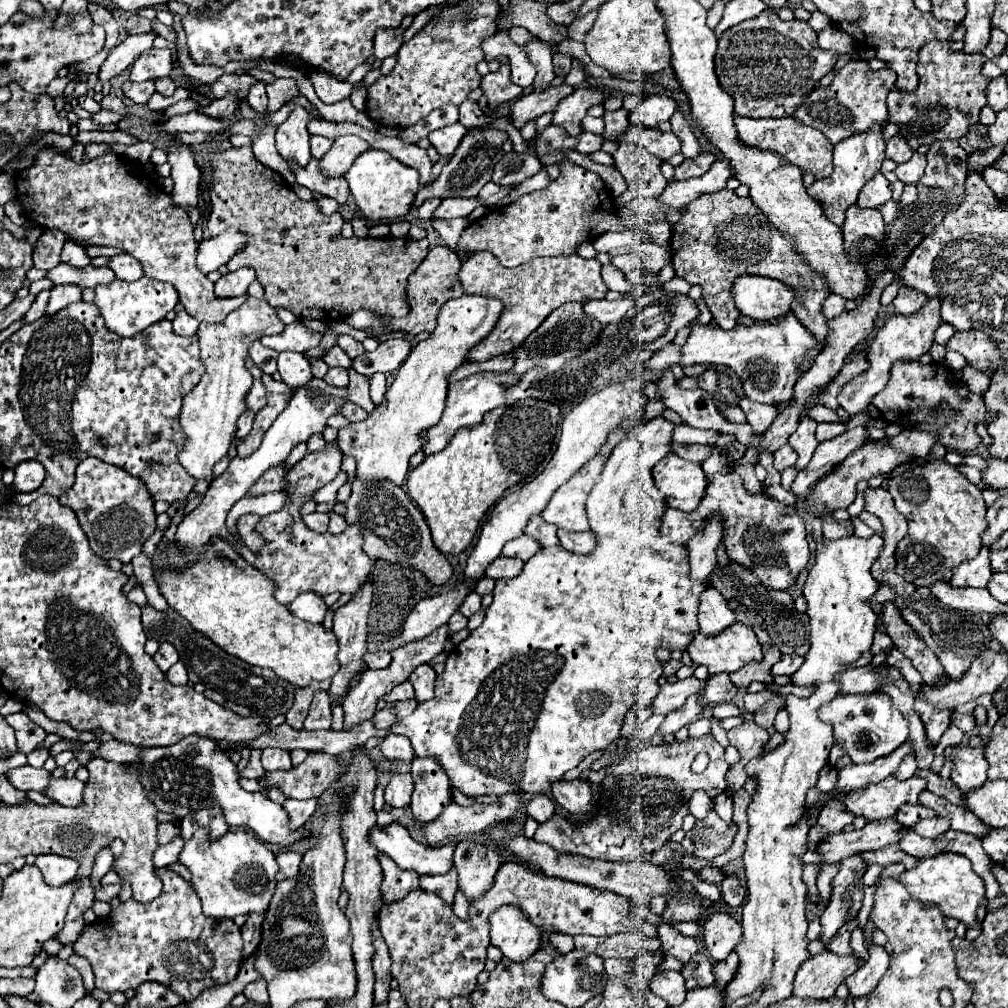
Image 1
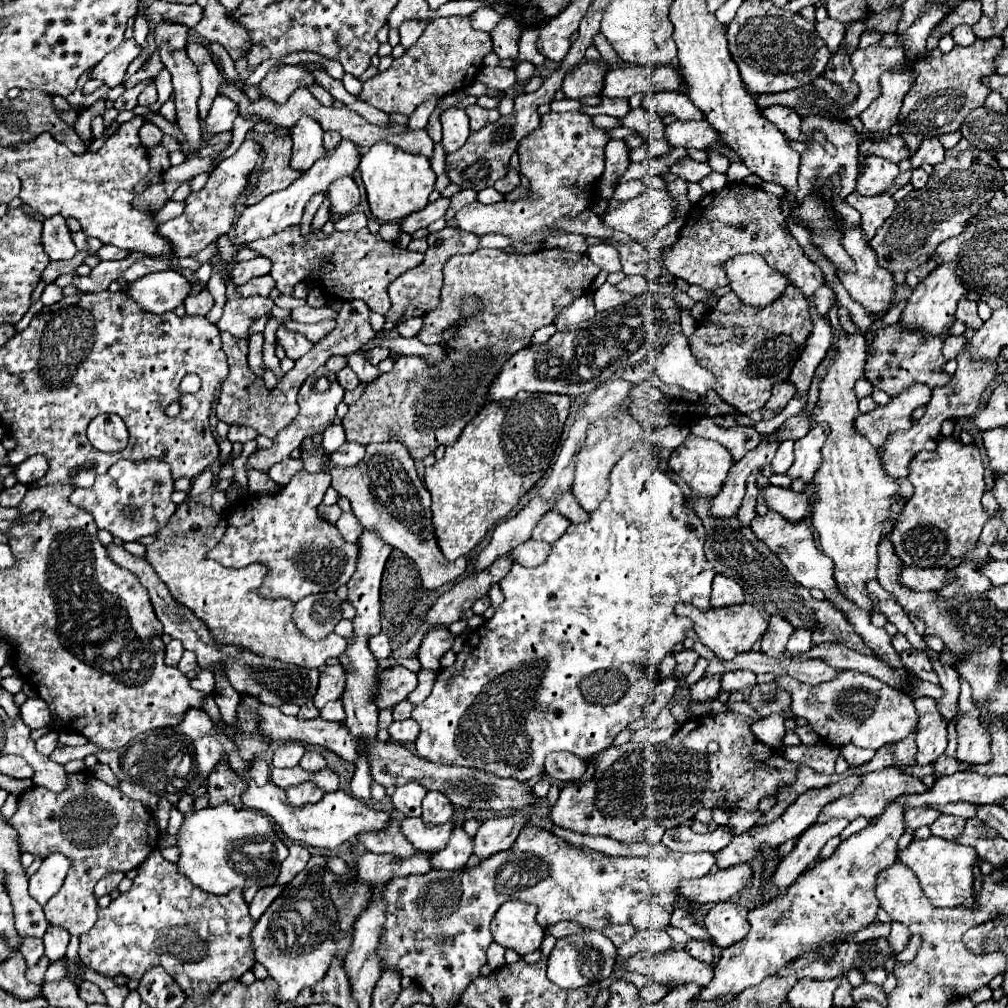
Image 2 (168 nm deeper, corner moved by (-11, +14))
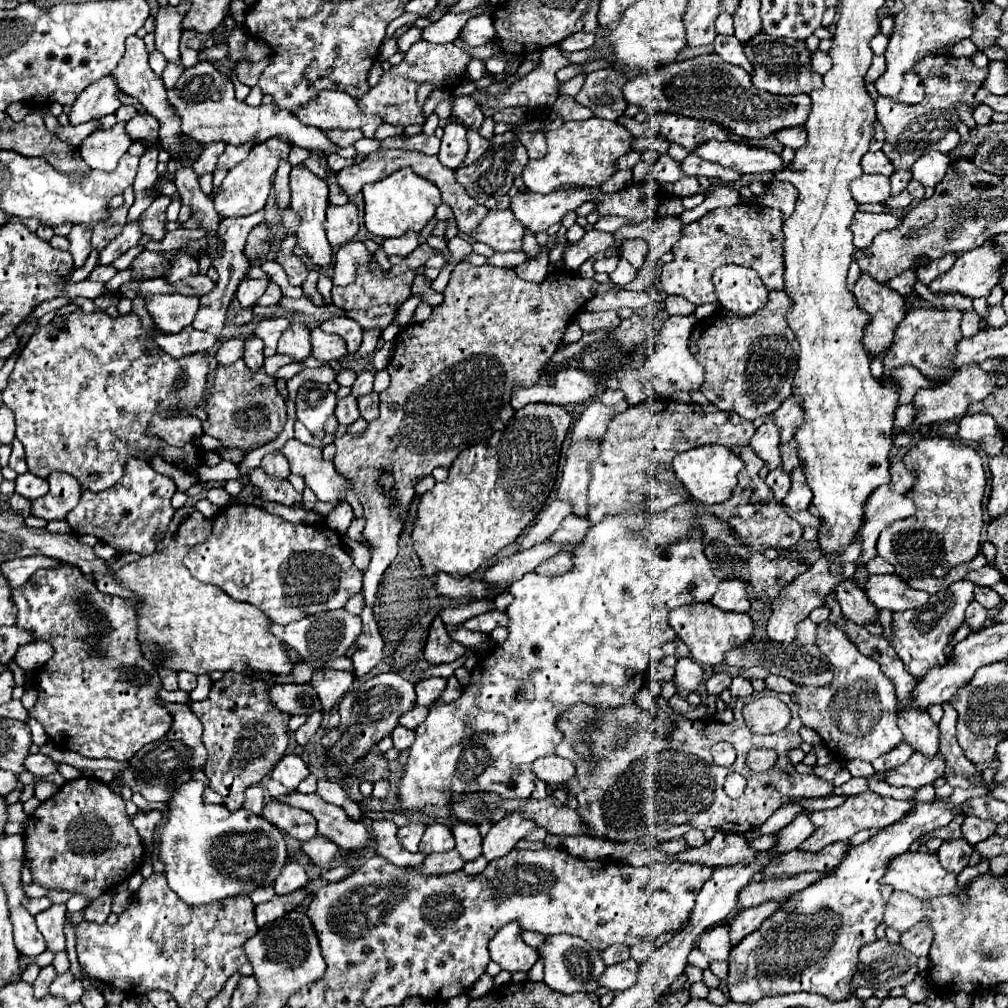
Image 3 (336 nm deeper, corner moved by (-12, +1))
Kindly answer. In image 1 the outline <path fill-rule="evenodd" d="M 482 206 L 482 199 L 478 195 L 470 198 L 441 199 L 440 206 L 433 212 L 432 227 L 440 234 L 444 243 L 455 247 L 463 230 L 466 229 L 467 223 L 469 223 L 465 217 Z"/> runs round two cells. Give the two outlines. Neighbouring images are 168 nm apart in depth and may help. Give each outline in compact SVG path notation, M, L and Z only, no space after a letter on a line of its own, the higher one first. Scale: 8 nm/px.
M478 195L470 198L451 197L441 199L440 206L433 212L433 219L456 219L466 217L476 208L483 206Z
M458 217L456 219L433 219L431 222L432 227L440 234L444 243L455 247L469 220L465 217Z

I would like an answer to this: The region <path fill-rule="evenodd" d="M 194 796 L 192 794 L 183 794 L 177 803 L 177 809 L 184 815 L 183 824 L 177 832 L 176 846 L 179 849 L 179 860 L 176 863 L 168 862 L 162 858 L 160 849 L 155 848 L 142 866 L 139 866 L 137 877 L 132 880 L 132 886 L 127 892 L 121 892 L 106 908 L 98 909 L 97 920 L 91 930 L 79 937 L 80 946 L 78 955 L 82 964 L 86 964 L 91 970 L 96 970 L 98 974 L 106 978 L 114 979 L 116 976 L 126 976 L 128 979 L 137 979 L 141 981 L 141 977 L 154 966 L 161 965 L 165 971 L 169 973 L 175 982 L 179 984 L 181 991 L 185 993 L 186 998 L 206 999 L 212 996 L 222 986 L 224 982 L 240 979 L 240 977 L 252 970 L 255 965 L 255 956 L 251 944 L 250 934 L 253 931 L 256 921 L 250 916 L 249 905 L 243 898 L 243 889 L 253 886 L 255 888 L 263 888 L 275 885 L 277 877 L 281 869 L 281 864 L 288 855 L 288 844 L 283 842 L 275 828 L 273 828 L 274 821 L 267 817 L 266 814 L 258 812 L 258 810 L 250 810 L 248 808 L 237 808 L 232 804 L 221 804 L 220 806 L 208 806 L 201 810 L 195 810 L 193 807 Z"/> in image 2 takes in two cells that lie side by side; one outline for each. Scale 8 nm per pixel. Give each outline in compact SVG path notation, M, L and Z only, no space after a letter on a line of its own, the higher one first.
M183 794L177 803L177 809L184 815L176 835L179 874L209 894L228 894L233 889L250 886L261 889L275 885L281 864L288 855L288 844L277 836L274 821L258 810L239 809L232 804L209 805L195 810L193 798L192 794Z
M155 848L155 850L149 854L146 861L143 862L142 866L139 866L137 877L132 881L133 885L127 892L121 892L118 898L112 900L106 908L98 909L97 920L93 928L79 937L80 946L78 955L82 964L86 964L91 970L96 970L98 974L102 974L102 976L106 978L114 979L116 976L126 976L128 979L137 979L137 981L141 981L141 977L143 977L149 969L161 965L162 968L175 979L175 982L179 984L179 988L185 993L186 998L193 999L209 998L224 982L240 979L247 970L252 970L256 961L250 934L253 931L256 921L250 916L249 905L245 898L243 898L243 889L233 889L230 890L228 894L209 894L208 892L204 892L204 890L193 886L187 878L179 874L176 863L168 862L165 858L162 858L160 849L158 848Z

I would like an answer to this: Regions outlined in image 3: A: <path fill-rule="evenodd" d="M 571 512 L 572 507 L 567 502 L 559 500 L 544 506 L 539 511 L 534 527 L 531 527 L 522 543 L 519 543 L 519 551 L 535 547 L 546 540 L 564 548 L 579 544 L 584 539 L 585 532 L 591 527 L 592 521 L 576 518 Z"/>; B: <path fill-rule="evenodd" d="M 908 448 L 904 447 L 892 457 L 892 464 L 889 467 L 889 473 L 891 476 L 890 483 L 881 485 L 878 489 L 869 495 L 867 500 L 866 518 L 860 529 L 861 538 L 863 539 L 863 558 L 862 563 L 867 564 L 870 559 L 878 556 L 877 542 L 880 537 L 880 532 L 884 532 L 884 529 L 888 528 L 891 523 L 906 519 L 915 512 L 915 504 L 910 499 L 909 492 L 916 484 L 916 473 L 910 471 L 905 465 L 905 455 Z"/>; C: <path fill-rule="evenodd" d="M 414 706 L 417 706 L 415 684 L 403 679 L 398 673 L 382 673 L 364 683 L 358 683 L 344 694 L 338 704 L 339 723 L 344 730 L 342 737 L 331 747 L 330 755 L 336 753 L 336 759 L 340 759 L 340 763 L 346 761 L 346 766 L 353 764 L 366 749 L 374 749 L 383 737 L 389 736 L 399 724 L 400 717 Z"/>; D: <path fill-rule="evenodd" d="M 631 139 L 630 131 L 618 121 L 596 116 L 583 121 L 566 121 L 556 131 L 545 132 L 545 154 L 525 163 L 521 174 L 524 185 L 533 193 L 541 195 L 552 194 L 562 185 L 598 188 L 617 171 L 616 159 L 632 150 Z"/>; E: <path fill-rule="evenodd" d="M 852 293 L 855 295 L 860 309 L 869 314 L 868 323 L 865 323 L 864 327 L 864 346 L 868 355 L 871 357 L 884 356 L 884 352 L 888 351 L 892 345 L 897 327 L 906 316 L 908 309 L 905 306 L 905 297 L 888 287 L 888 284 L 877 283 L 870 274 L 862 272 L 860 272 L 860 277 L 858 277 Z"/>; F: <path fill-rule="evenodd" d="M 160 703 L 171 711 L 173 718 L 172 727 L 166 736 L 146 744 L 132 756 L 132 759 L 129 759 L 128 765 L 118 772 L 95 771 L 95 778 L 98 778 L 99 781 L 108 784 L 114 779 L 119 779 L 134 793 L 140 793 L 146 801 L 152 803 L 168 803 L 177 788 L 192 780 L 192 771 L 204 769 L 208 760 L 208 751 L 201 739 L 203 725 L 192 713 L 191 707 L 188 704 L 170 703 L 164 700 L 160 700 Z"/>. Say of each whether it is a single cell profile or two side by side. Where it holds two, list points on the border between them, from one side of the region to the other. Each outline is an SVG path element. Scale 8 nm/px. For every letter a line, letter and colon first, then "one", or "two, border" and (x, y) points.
A: two, border (570, 514), (559, 523), (549, 539)
B: one
C: one
D: one
E: one
F: one

